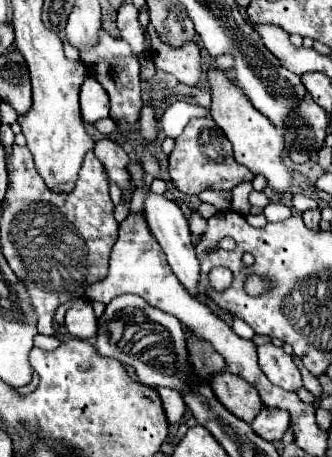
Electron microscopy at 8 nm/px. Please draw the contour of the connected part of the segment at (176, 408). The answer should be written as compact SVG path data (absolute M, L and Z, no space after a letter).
M161 387L157 391L159 391L159 397L163 401L163 409L165 409L165 415L167 415L169 423L177 423L185 413L185 403L183 403L181 395L167 389L167 387Z

